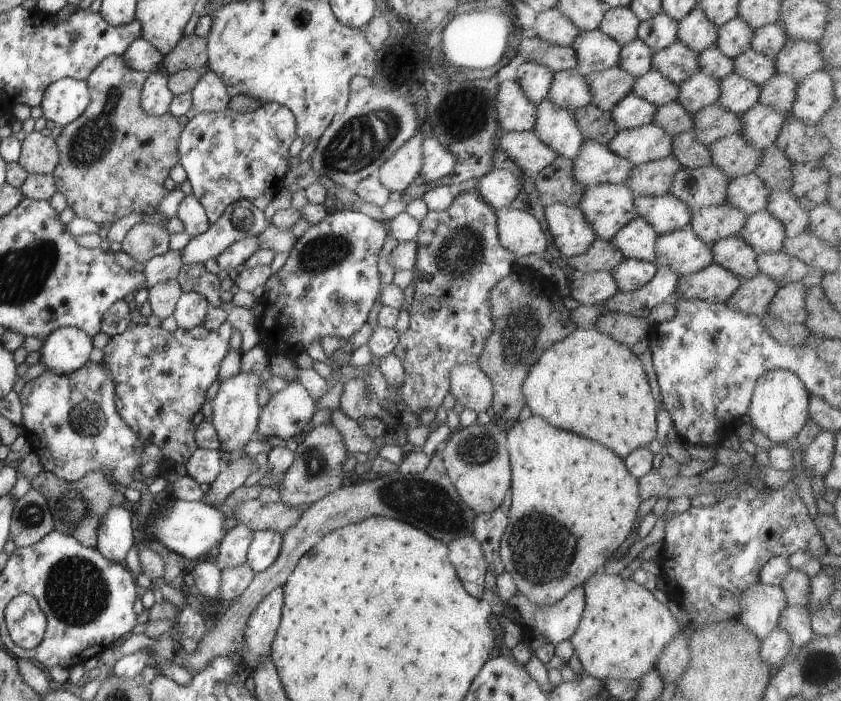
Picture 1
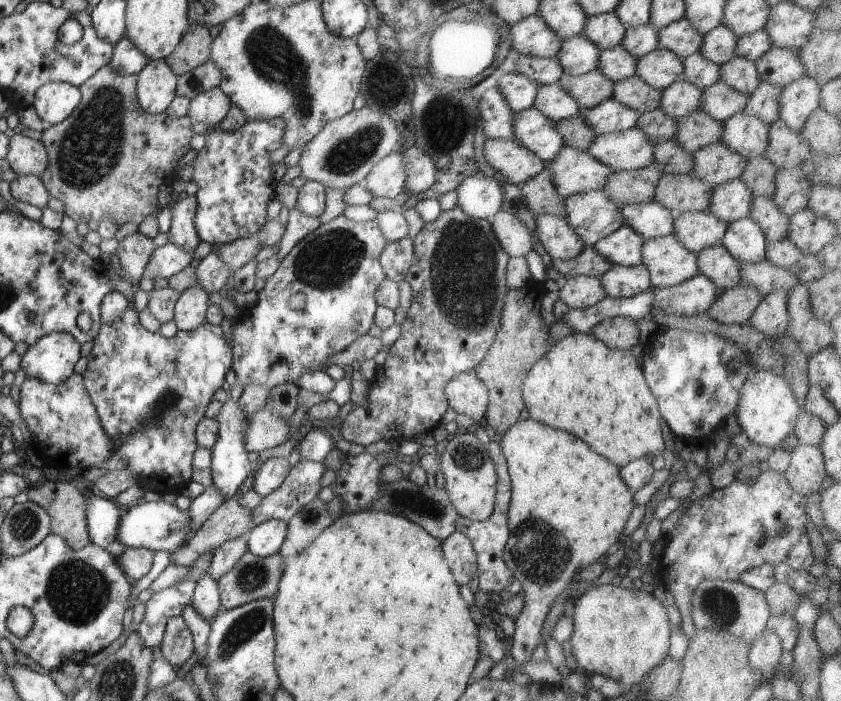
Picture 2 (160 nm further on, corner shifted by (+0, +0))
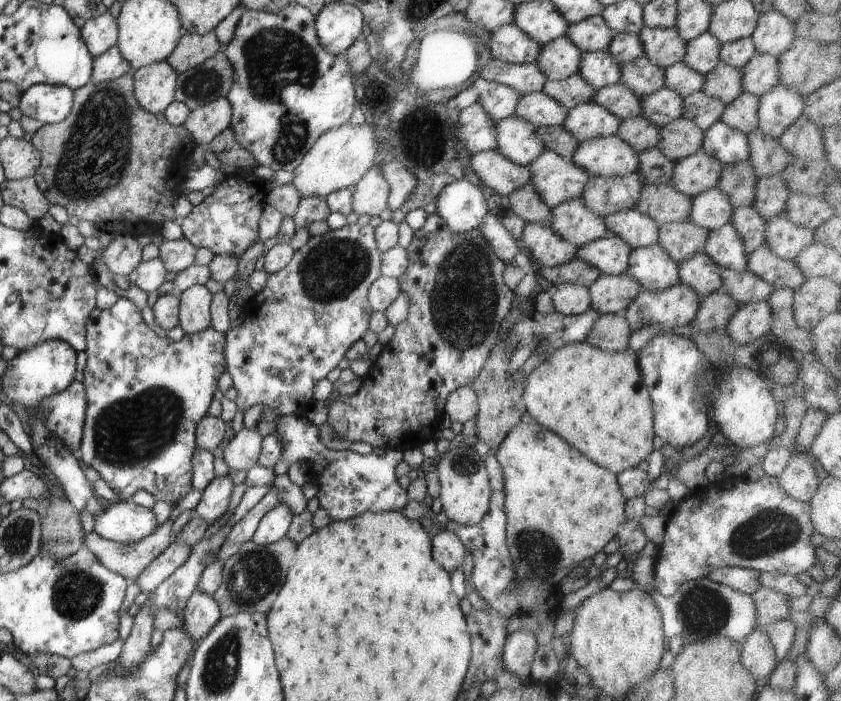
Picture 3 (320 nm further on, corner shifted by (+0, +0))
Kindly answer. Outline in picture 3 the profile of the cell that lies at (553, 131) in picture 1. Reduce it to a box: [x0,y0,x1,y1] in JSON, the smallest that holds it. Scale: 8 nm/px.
[495,116,545,167]

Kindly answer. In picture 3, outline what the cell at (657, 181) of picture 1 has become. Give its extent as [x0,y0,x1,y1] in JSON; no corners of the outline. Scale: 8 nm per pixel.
[581,170,643,218]

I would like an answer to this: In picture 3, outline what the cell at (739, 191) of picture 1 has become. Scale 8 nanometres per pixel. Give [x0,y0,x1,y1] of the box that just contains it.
[688,187,732,231]

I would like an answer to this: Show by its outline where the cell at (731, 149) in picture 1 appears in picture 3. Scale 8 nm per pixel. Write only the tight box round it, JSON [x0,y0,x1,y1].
[670,149,724,199]

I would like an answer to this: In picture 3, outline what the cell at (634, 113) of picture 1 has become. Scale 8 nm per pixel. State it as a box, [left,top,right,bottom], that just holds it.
[562,101,621,143]

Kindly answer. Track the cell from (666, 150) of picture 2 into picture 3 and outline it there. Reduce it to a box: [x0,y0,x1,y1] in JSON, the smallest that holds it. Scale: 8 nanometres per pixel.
[638,147,675,185]

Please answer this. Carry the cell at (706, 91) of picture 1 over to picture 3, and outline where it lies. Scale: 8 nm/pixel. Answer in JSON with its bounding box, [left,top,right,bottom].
[641,86,683,128]

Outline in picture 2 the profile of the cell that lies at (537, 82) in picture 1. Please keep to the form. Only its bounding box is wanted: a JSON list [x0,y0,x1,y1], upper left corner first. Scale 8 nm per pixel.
[497,73,539,112]

